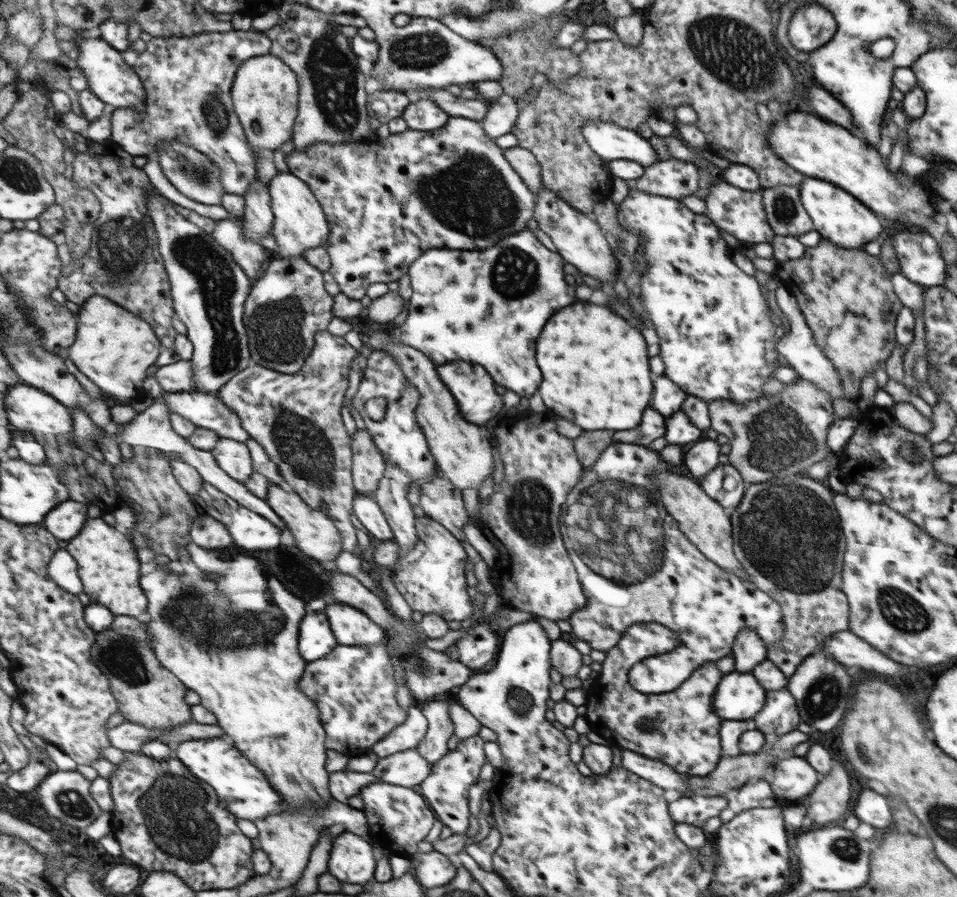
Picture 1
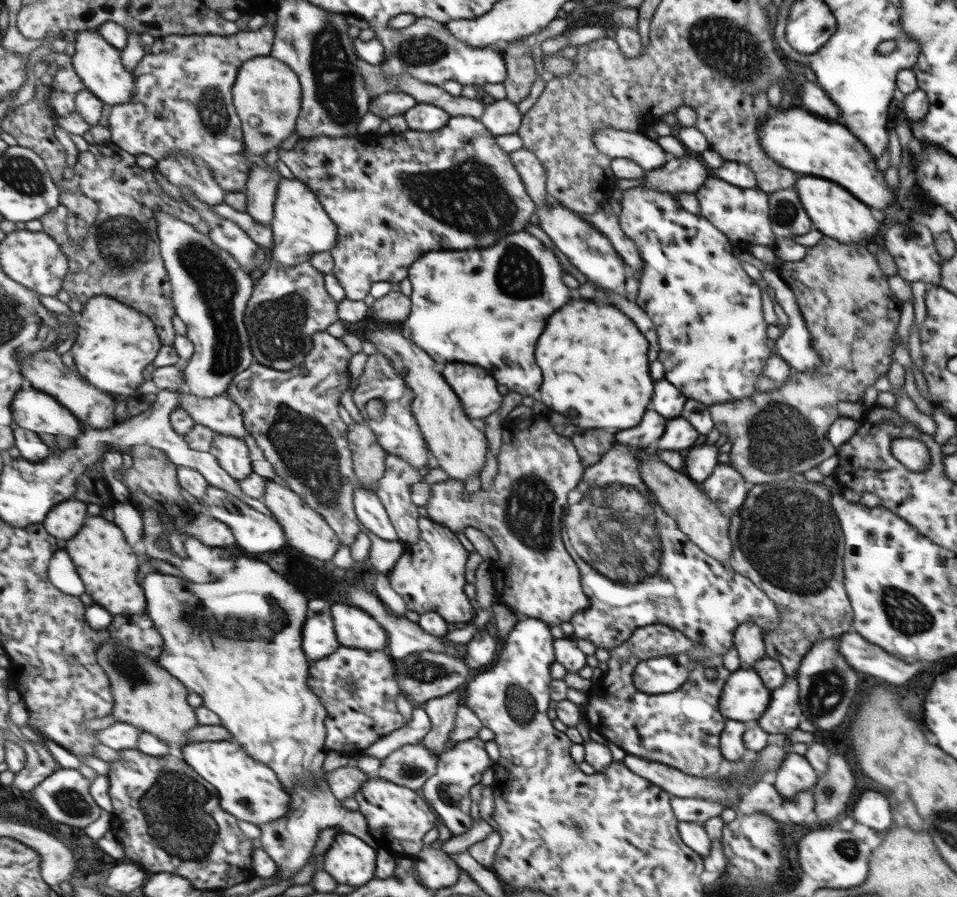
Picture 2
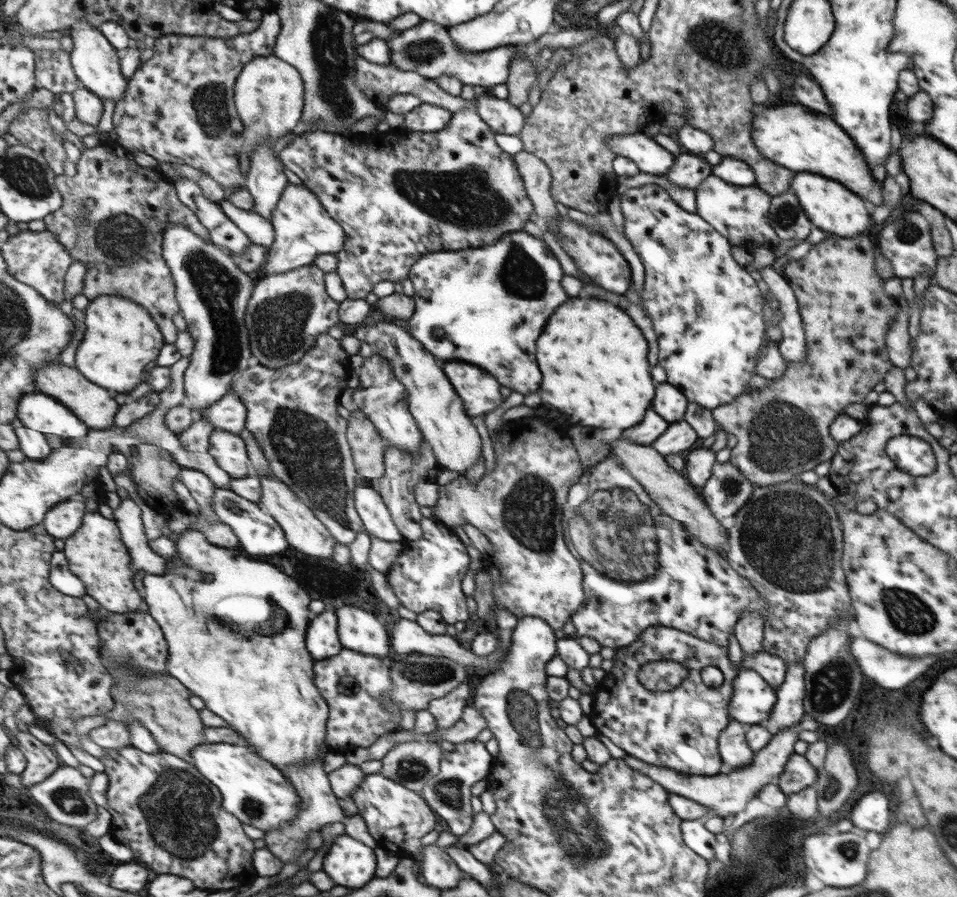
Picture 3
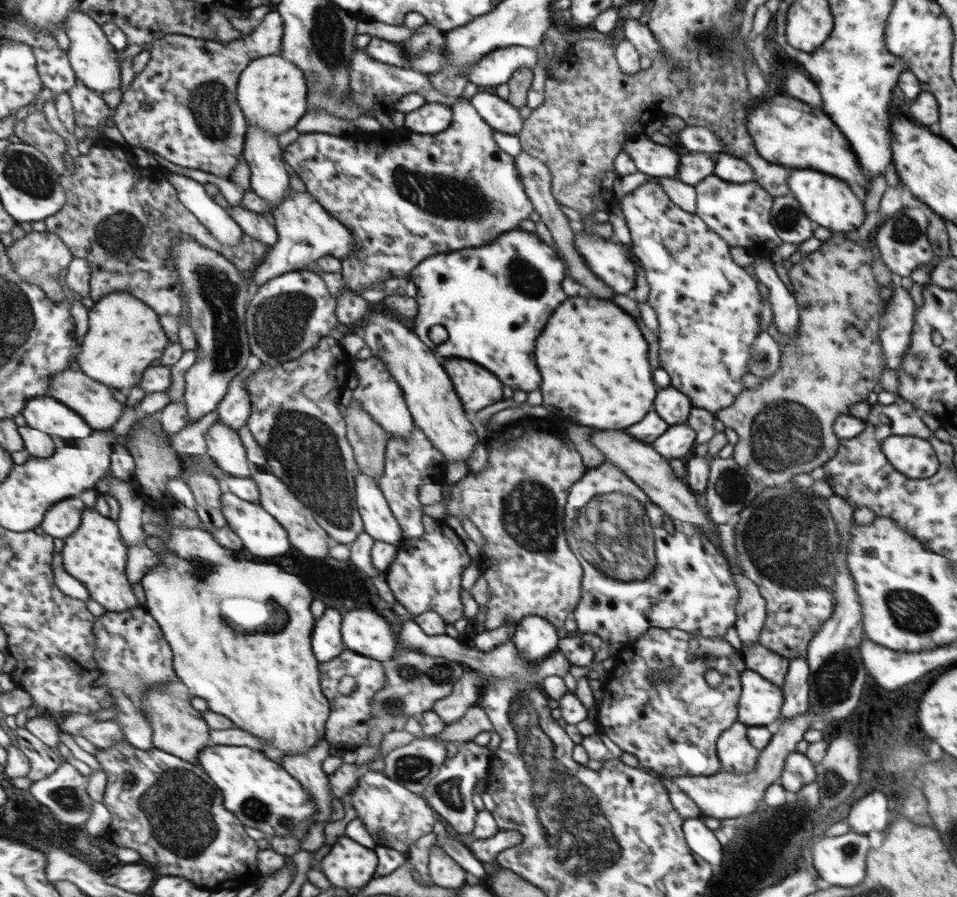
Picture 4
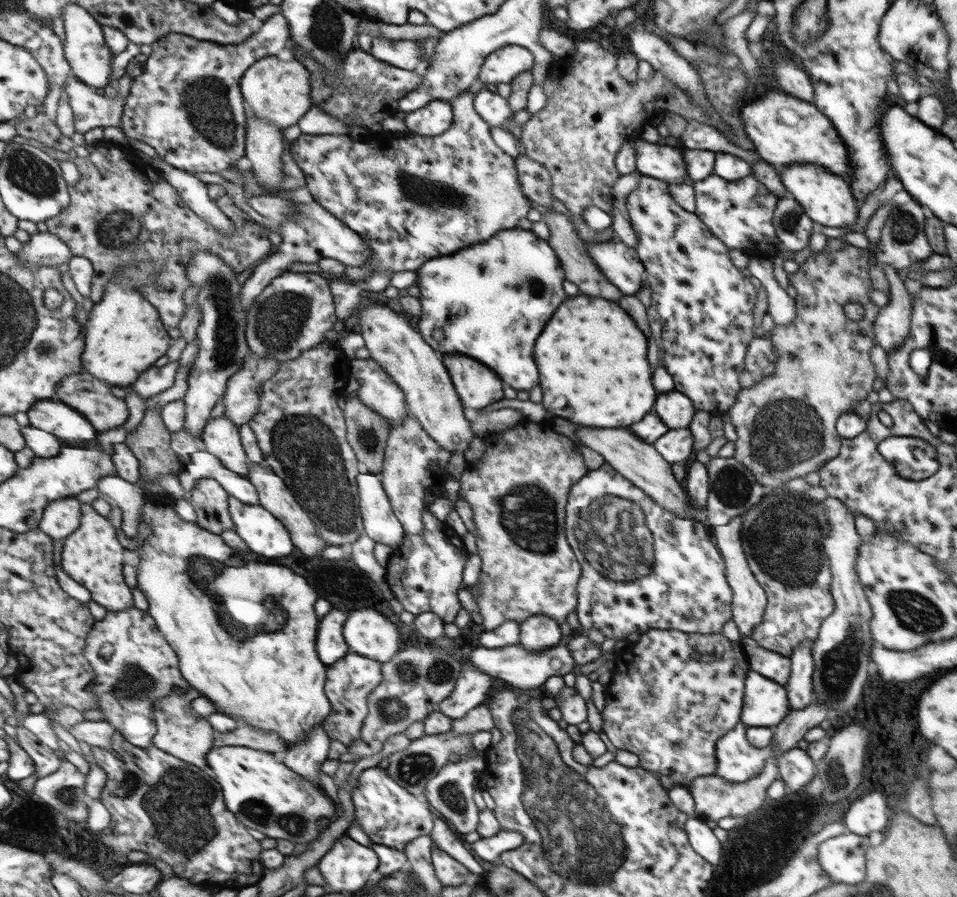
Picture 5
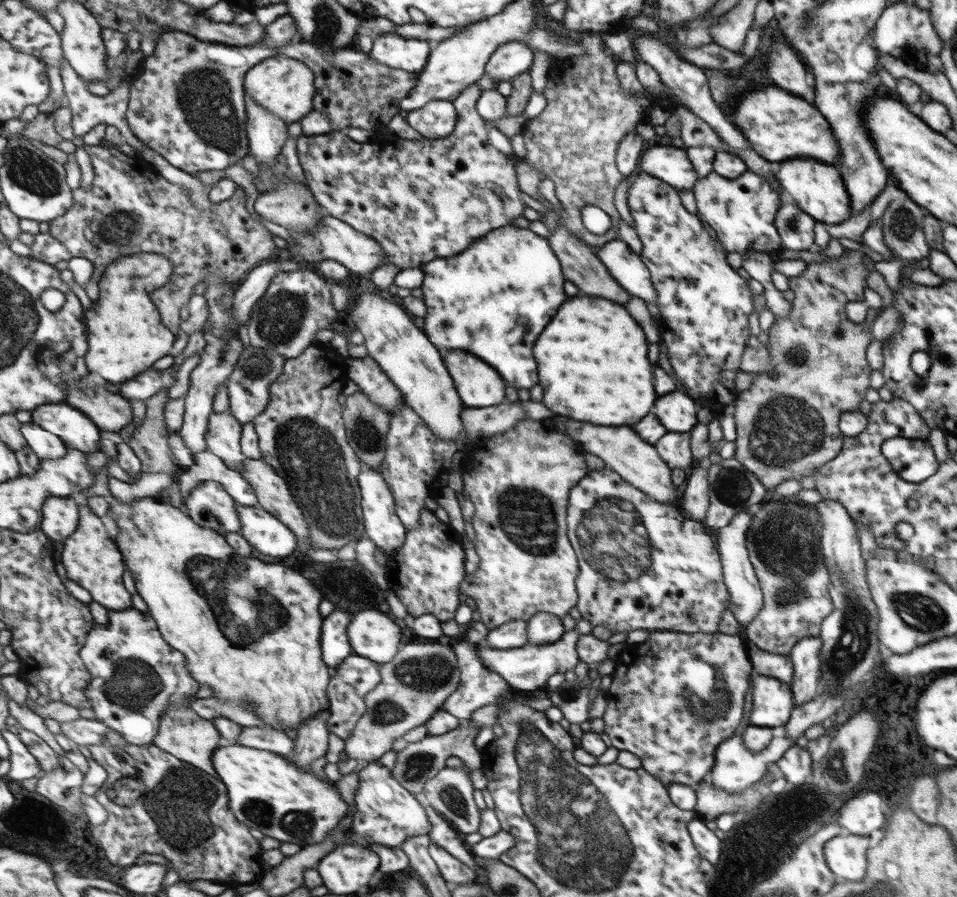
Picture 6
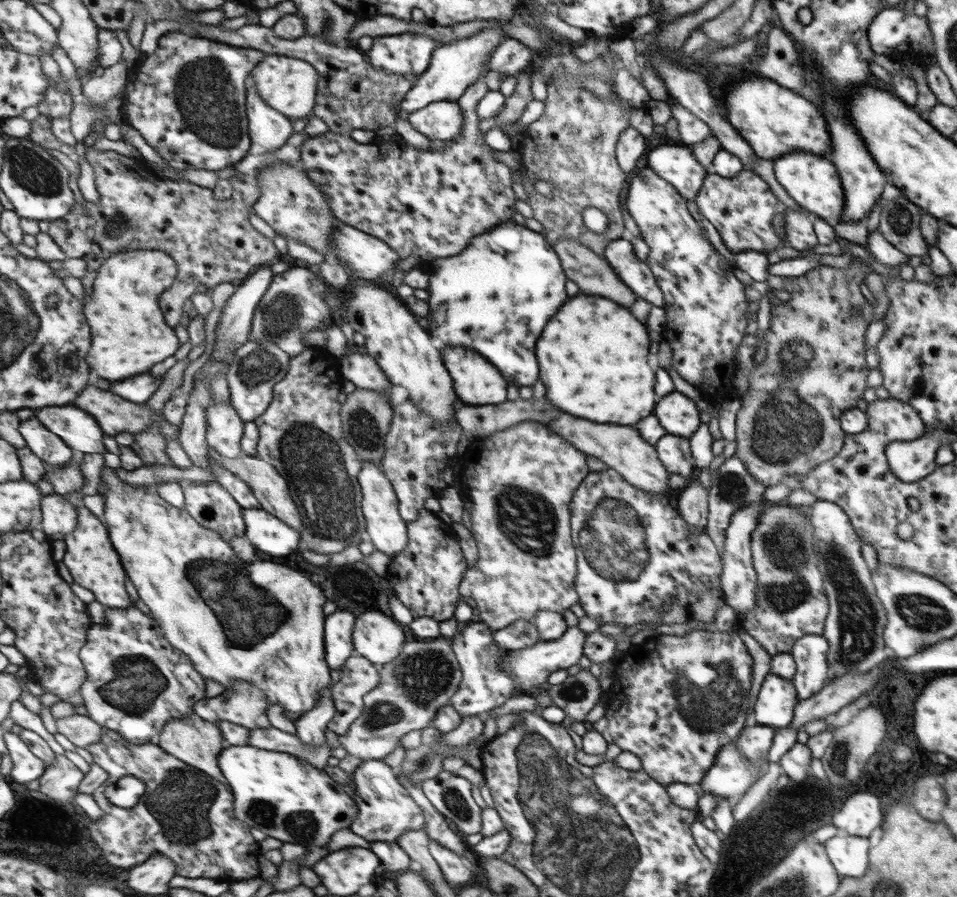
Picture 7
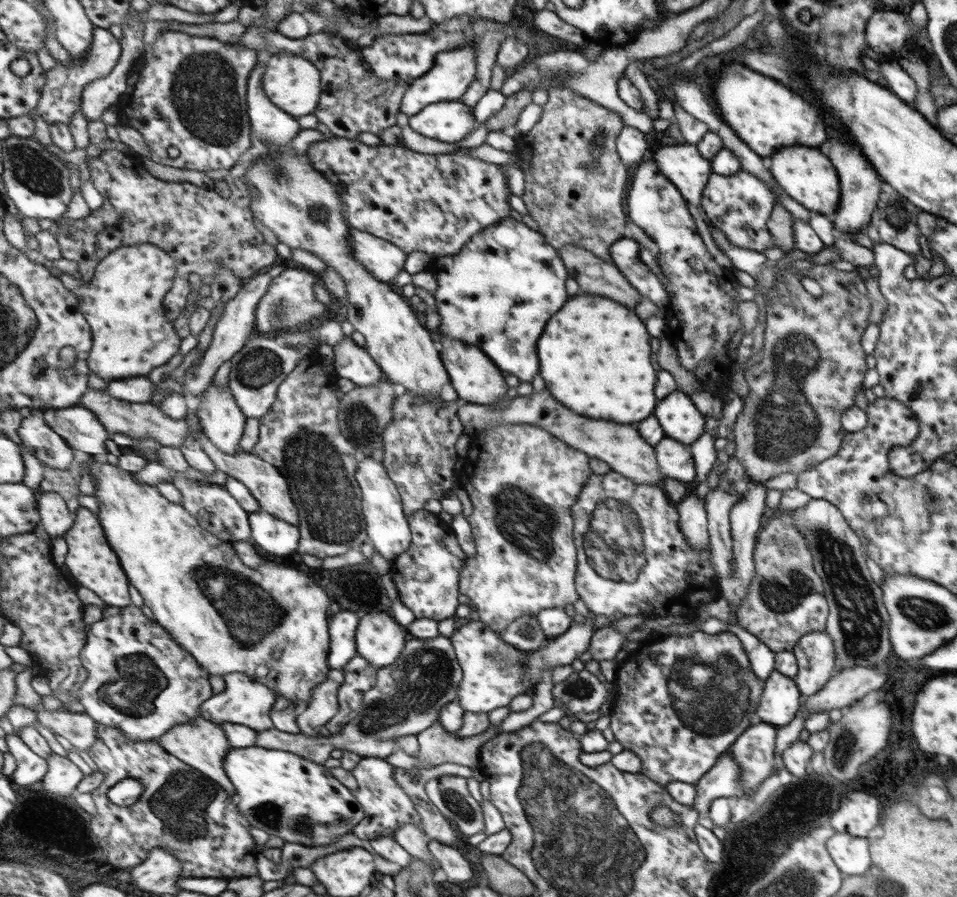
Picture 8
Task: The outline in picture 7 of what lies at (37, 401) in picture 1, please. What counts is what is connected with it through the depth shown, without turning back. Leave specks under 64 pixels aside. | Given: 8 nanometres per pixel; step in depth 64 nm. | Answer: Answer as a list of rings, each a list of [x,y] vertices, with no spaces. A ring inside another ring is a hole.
[[[73,404],[68,406],[57,406],[57,407],[46,407],[41,410],[35,411],[35,416],[41,419],[41,422],[49,429],[51,432],[58,434],[63,440],[72,448],[74,451],[81,451],[85,454],[102,455],[108,452],[107,445],[108,439],[104,428],[85,410],[75,407]]]

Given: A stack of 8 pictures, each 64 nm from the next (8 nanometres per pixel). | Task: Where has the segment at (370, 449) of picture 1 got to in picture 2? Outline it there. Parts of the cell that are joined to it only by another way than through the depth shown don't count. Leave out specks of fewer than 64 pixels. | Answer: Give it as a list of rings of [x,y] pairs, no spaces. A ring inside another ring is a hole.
[[[365,420],[350,426],[349,441],[354,455],[357,486],[374,490],[375,483],[384,472],[384,448]]]

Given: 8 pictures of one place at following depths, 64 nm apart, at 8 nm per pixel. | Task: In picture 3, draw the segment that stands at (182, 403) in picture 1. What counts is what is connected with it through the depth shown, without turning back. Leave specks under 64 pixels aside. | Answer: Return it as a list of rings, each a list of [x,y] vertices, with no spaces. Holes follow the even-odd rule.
[[[232,390],[223,396],[222,400],[217,401],[211,408],[197,411],[197,418],[209,419],[215,429],[228,430],[229,432],[240,435],[246,426],[247,406],[241,402],[237,392]]]

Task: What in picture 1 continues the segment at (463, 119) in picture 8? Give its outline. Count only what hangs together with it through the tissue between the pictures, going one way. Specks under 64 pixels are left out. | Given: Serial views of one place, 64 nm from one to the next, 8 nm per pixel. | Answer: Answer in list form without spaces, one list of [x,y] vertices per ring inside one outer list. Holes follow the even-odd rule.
[[[416,98],[403,109],[400,117],[409,130],[431,131],[442,128],[449,114],[430,98]]]

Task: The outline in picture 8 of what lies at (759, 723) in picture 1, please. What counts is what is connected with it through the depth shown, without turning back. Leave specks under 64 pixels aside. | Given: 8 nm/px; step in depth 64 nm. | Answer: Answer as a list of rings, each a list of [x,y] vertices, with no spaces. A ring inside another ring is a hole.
[[[823,631],[803,635],[791,652],[796,658],[797,674],[792,677],[801,697],[810,697],[821,690],[835,670],[834,640]]]

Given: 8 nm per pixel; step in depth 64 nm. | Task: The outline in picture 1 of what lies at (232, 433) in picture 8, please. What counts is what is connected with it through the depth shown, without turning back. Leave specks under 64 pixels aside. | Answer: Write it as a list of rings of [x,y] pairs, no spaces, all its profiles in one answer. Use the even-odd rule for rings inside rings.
[[[220,437],[212,453],[220,468],[227,472],[229,477],[243,484],[250,482],[255,470],[254,460],[247,443]]]

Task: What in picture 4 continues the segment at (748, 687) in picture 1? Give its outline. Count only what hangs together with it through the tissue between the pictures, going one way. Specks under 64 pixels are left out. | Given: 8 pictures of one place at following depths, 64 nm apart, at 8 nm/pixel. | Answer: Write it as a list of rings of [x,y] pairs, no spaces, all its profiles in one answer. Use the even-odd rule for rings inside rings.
[[[749,669],[741,674],[741,683],[737,722],[747,727],[765,727],[780,718],[785,697],[778,685],[774,685],[766,677]]]

